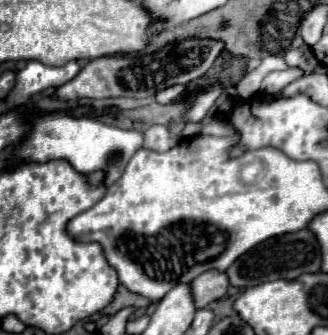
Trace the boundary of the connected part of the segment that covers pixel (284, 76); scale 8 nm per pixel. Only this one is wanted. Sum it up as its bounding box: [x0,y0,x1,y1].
[261,67,305,95]

